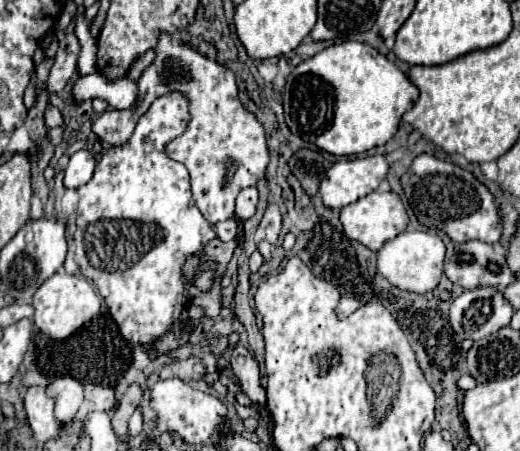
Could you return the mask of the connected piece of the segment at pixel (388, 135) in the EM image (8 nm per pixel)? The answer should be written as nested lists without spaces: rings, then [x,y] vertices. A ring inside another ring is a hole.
[[[343,42],[327,46],[301,62],[289,74],[281,98],[285,124],[295,136],[329,154],[351,156],[389,142],[397,132],[401,116],[411,110],[419,98],[419,90],[373,46],[363,42]],[[325,84],[333,88],[335,106],[325,106]]]

